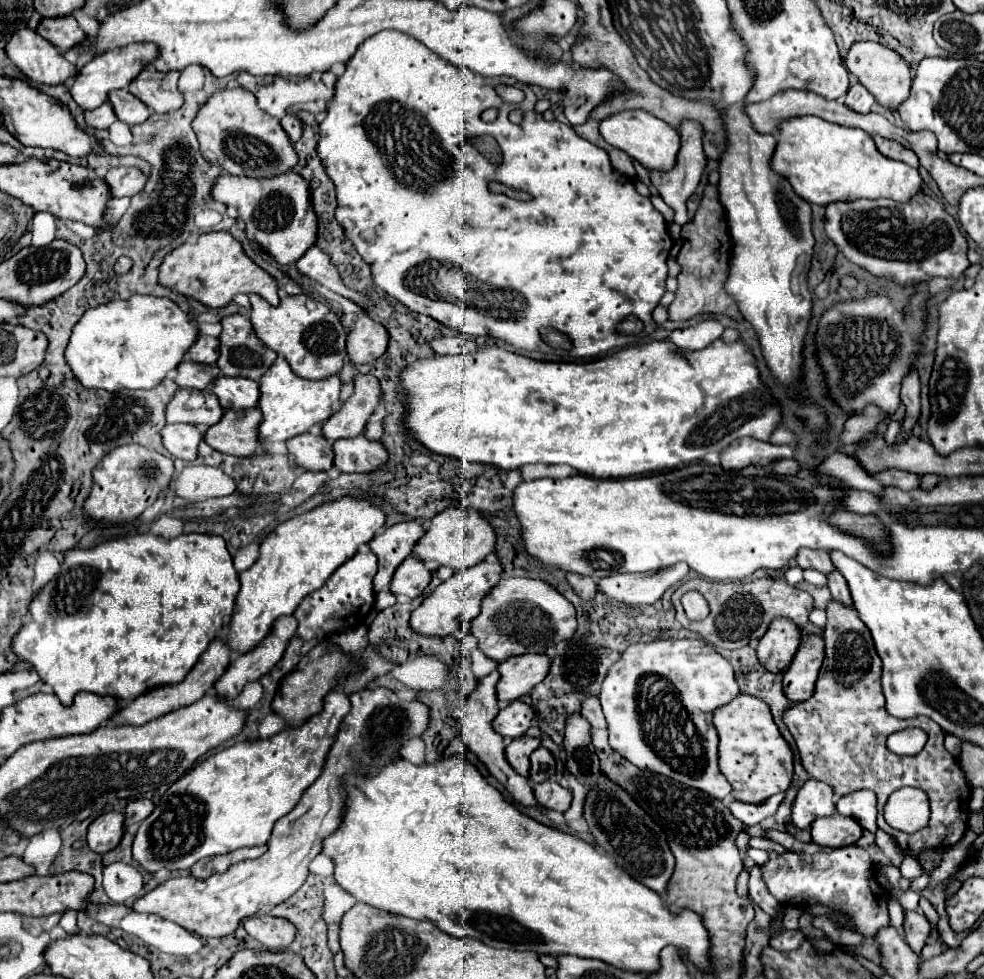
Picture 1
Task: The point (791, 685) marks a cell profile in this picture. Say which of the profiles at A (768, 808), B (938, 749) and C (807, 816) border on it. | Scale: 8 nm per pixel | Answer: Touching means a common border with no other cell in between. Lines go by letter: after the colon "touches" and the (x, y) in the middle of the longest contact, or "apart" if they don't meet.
A: apart
B: touches (818, 673)
C: apart

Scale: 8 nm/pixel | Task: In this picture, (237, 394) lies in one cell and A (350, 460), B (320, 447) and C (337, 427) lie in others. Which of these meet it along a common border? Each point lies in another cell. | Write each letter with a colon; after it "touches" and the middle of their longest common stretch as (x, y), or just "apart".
A: apart
B: apart
C: apart

